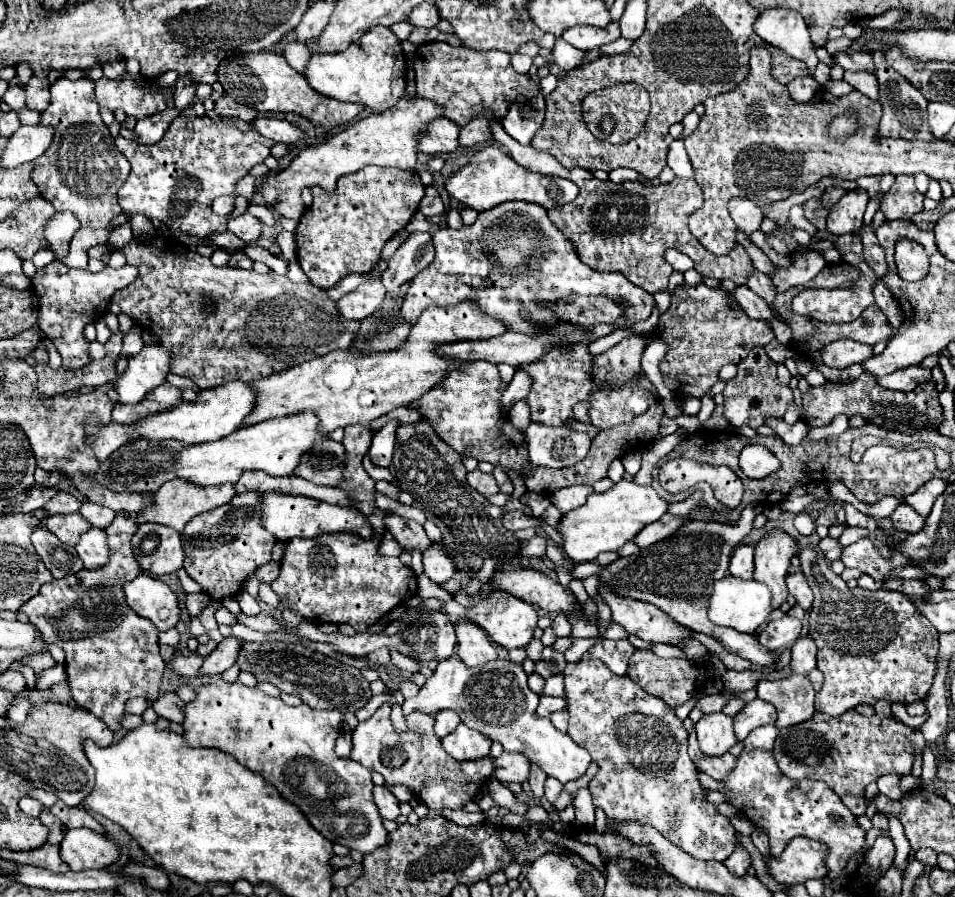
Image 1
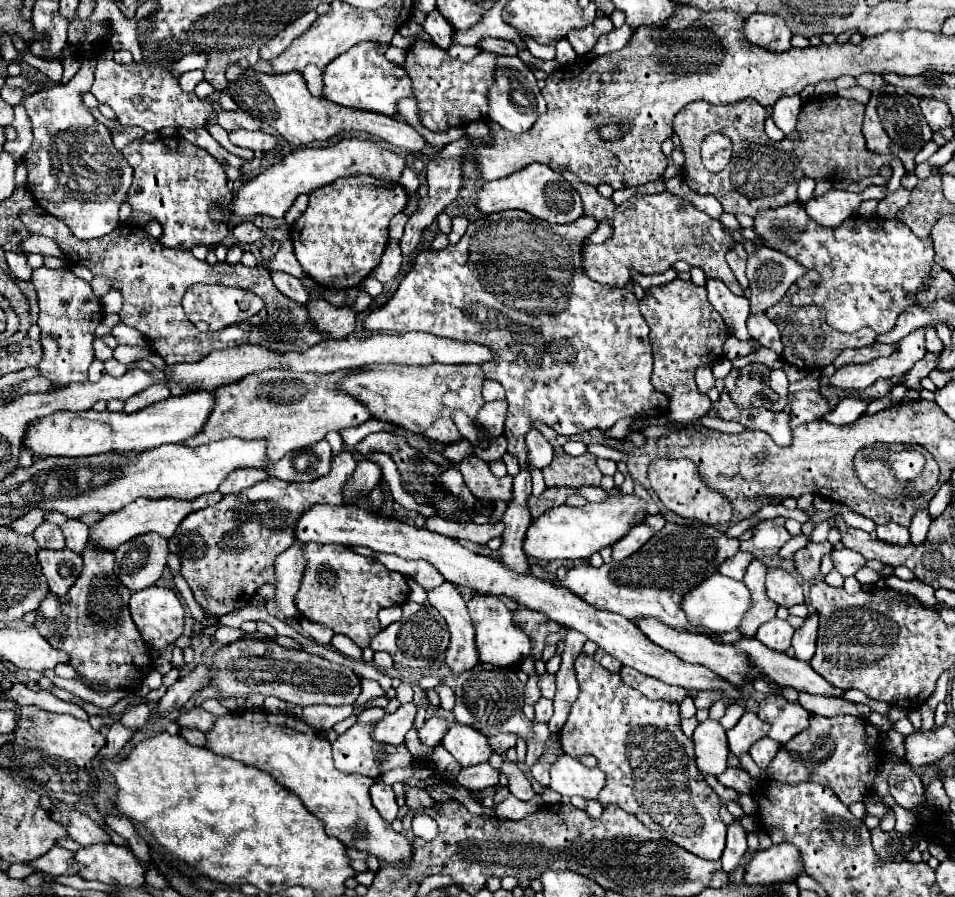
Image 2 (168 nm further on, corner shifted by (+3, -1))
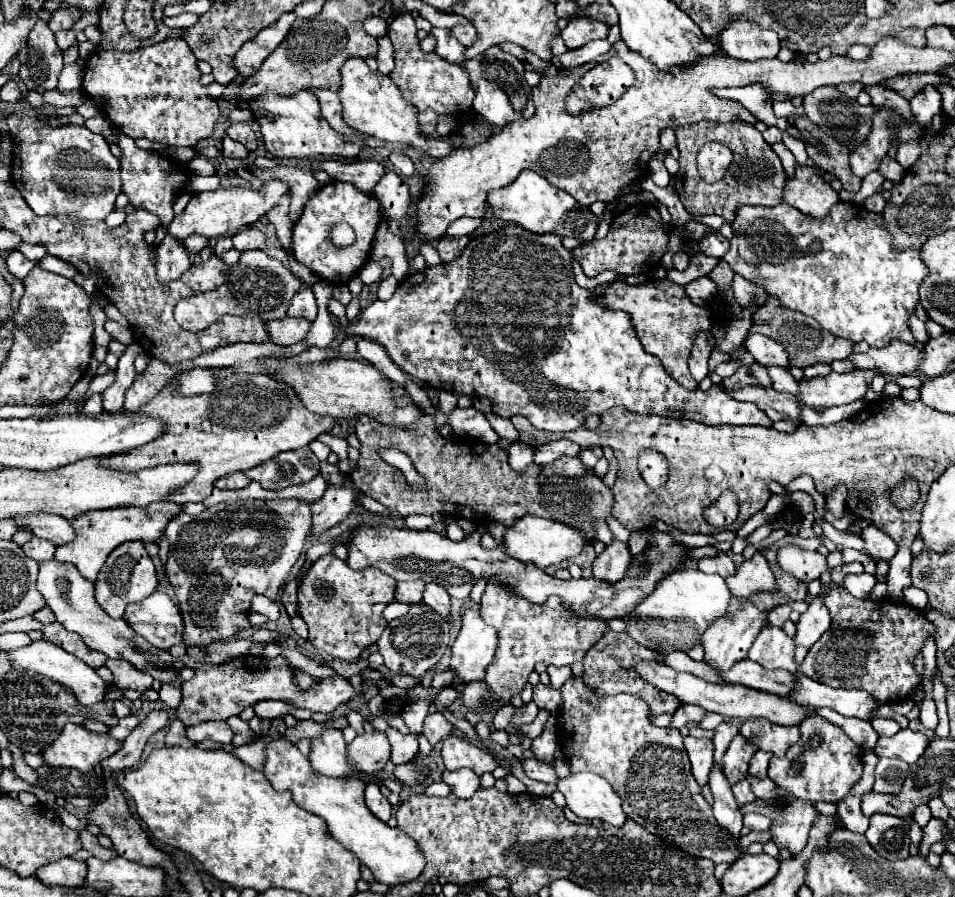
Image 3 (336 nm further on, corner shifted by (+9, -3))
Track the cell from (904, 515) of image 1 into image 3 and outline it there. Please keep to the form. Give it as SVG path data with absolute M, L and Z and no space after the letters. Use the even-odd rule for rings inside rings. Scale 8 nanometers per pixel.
M866 526L862 530L862 538L866 542L866 552L870 556L874 556L876 560L890 560L898 550L896 542L890 540L888 534L884 534L882 530L878 530L874 526Z

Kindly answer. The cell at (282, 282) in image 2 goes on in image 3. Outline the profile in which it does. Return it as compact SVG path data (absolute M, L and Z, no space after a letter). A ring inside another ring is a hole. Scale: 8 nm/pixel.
M304 286L292 298L292 304L288 308L288 316L304 316L308 320L314 320L316 318L316 312L318 312L318 306L316 306L314 292L312 292L310 286Z

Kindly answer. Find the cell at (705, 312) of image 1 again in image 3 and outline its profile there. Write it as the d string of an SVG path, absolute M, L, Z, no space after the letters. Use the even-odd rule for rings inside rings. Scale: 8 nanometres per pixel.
M624 280L612 282L602 298L602 304L624 310L632 316L636 334L644 346L644 350L652 356L656 356L664 370L684 388L696 390L698 382L688 372L688 358L690 348L698 336L698 332L712 328L712 316L706 306L696 306L684 292L684 286L678 286L674 282L666 280L650 280L640 286L630 286Z

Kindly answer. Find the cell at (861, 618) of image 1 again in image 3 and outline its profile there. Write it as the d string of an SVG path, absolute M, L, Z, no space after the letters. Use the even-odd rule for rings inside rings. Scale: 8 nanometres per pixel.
M842 586L830 588L824 594L824 602L832 618L830 632L824 632L808 650L800 672L832 688L872 692L874 700L880 704L908 700L912 692L920 688L922 680L914 668L914 660L922 652L926 640L934 638L936 626L906 602L894 602L890 598L860 600Z

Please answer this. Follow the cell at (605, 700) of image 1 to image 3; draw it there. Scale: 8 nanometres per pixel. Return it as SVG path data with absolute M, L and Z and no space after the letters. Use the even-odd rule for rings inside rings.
M572 676L560 688L562 692L562 708L560 708L560 724L562 724L562 752L566 762L570 764L571 773L590 770L598 776L606 778L614 792L622 798L622 806L628 818L636 824L644 826L648 832L660 836L662 840L676 844L678 848L686 850L692 856L708 858L714 864L728 862L740 858L738 844L732 836L722 830L714 816L712 806L704 800L700 784L694 780L690 770L690 760L686 756L686 748L682 742L682 734L676 728L658 728L652 724L650 708L642 698L620 694L620 696L598 696L586 682L584 676Z

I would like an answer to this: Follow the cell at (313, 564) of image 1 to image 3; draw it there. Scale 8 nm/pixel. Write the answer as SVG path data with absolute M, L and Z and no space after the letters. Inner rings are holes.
M334 554L318 558L308 574L302 578L298 588L298 614L304 618L314 648L322 650L320 654L356 660L362 650L372 646L386 628L386 620L380 616L386 604L394 600L396 580L386 576L378 568L350 570L348 564Z

